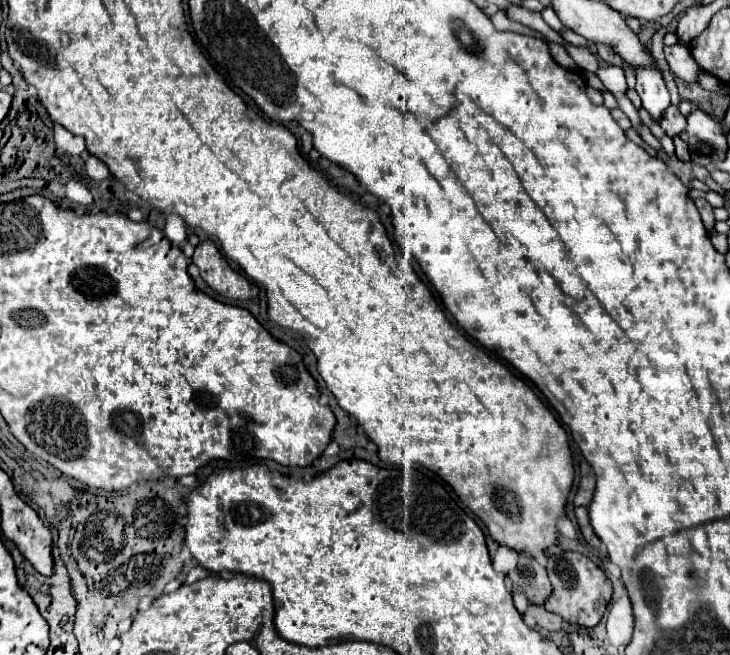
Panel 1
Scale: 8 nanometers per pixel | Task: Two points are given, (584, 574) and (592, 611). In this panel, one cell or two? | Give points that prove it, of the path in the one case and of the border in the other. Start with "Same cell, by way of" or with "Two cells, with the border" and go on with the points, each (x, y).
Same cell, by way of (588, 601)

